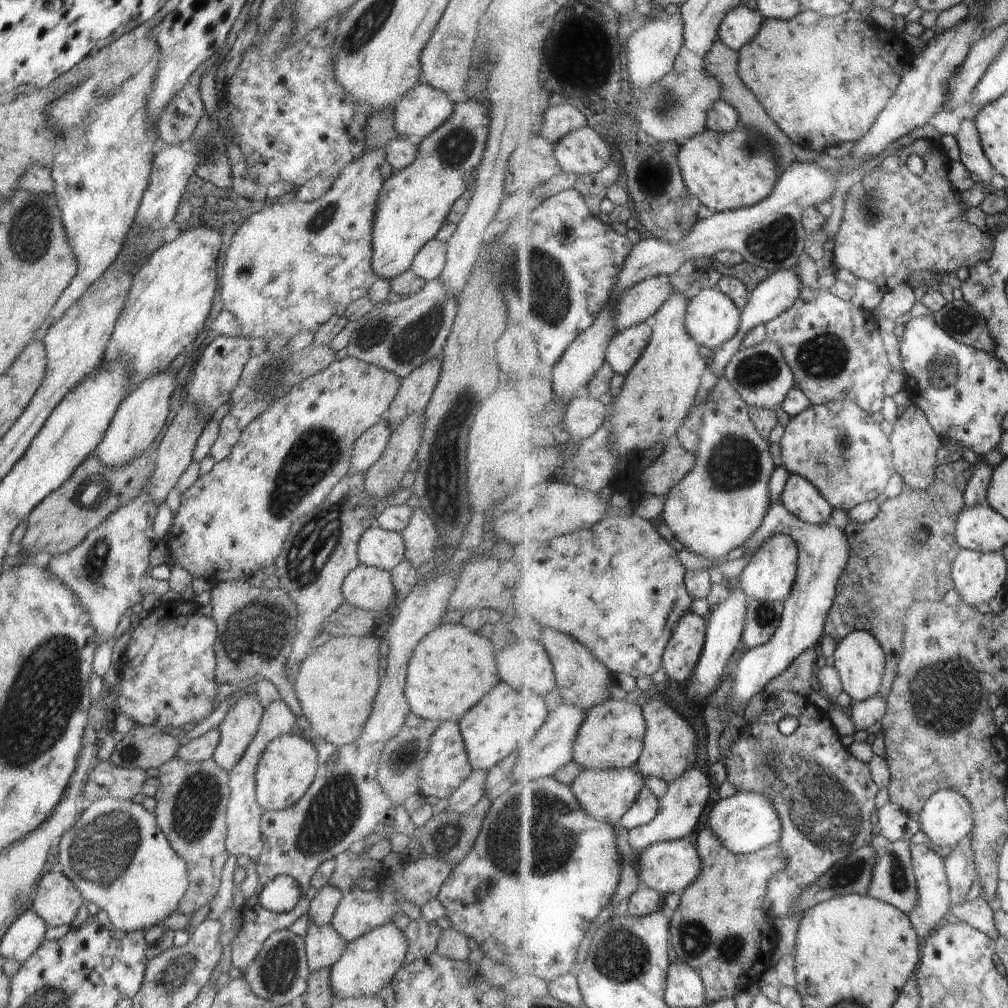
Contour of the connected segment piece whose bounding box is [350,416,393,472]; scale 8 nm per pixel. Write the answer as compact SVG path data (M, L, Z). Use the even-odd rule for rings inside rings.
M385 416L376 426L363 432L362 436L359 436L354 443L354 450L352 450L350 459L352 471L365 472L374 462L378 462L378 458L382 456L392 433Z

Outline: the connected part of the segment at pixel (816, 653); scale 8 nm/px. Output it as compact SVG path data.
M819 647L811 648L792 663L792 666L766 686L768 696L778 694L782 690L792 691L808 697L813 689L817 689L817 664L821 652Z

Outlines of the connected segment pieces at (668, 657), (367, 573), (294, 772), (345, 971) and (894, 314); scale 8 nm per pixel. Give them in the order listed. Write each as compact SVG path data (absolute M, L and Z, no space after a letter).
M694 611L688 612L677 626L665 652L665 670L678 682L692 678L705 652L709 621Z
M358 565L343 580L342 591L345 602L375 614L391 612L394 605L391 573L376 567Z
M282 734L268 742L260 754L254 782L256 782L256 800L265 811L277 811L290 808L306 794L314 782L318 768L318 753L306 736Z
M392 922L347 943L340 960L330 968L330 986L337 999L379 997L406 960L408 941Z
M910 283L901 284L898 288L885 293L881 306L874 312L878 319L900 322L902 316L912 312L918 304L918 295Z

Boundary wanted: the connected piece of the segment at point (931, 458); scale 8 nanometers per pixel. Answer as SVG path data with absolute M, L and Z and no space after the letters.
M915 402L903 410L890 435L894 444L895 464L905 483L919 491L929 490L937 480L938 450L943 438L934 430L929 416Z

